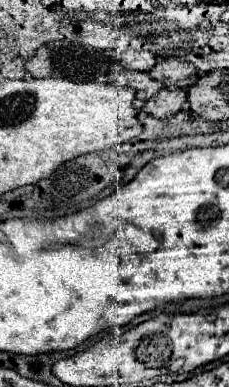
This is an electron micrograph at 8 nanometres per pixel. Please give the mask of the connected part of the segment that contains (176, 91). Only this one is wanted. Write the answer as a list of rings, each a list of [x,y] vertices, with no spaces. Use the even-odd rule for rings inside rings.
[[[162,88],[154,98],[146,100],[142,110],[154,118],[168,118],[180,112],[184,106],[186,106],[184,88]]]

